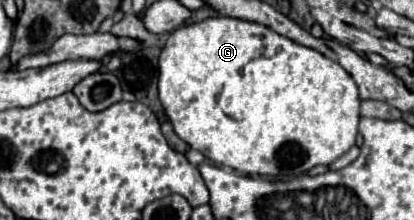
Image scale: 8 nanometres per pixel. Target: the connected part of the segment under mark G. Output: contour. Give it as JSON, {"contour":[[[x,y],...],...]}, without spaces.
{"contour":[[[214,16],[214,18],[206,18],[202,22],[186,24],[186,26],[180,26],[178,30],[174,30],[170,34],[170,38],[166,40],[166,46],[162,48],[162,54],[160,54],[158,90],[160,90],[160,102],[162,102],[164,113],[167,119],[172,122],[176,134],[184,142],[188,142],[194,150],[202,152],[208,160],[222,164],[222,166],[242,170],[246,174],[260,174],[260,176],[306,174],[310,168],[314,168],[318,164],[332,164],[334,160],[338,160],[342,154],[346,154],[354,146],[356,136],[358,136],[360,98],[358,98],[358,88],[356,88],[356,82],[352,80],[352,76],[342,66],[338,66],[336,62],[326,58],[324,54],[320,54],[312,48],[300,46],[300,44],[292,42],[290,38],[276,34],[268,26],[262,26],[262,24],[250,22],[250,20],[238,20],[238,18],[230,18],[230,16]]]}

